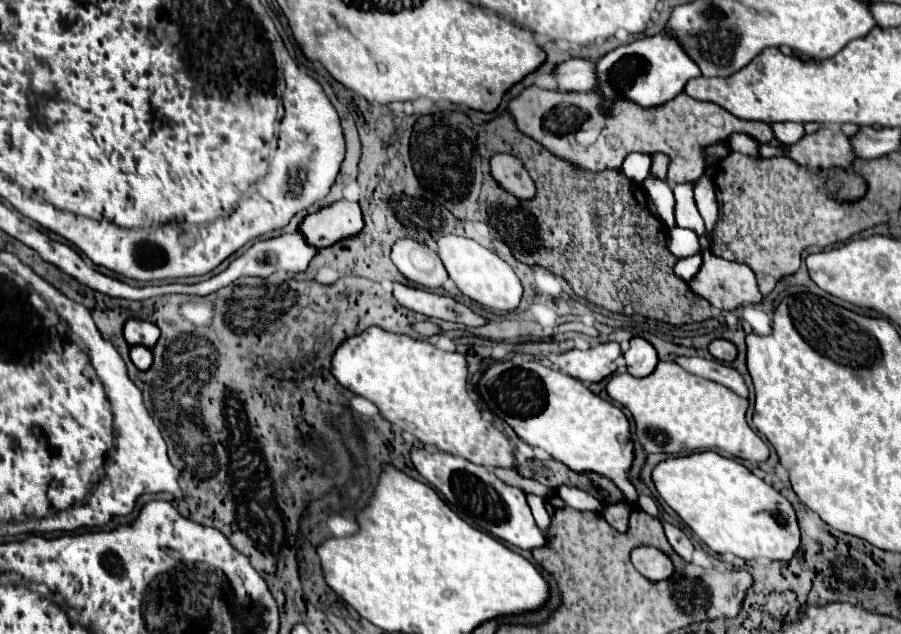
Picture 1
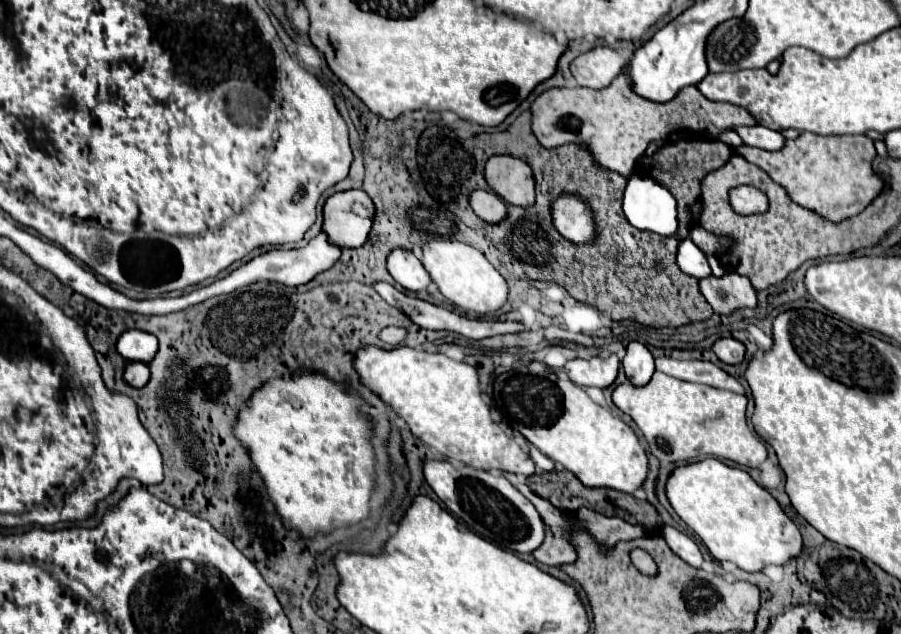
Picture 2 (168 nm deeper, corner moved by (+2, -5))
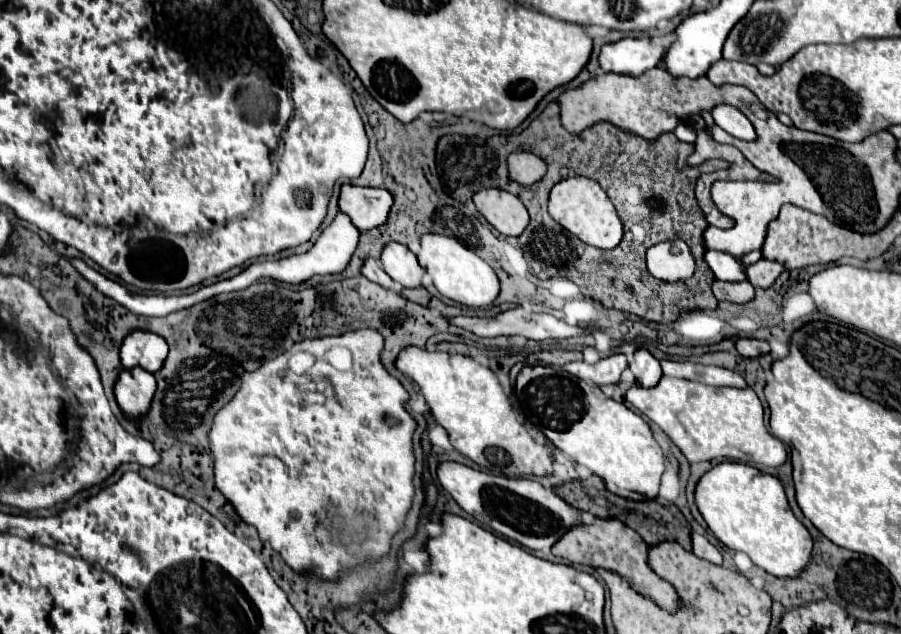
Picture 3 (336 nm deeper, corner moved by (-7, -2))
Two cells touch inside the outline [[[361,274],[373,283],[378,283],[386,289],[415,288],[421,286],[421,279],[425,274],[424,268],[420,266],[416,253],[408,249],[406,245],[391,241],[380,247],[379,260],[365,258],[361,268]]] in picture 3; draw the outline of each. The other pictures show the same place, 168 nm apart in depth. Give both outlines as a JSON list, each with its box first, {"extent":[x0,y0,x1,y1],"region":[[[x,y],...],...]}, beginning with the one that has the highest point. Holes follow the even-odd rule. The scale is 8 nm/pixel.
[{"extent":[379,241,426,288],"region":[[[395,241],[380,247],[379,264],[398,288],[420,287],[421,279],[426,275],[416,253]]]},{"extent":[361,257,396,289],"region":[[[367,257],[364,259],[361,269],[361,274],[373,283],[378,283],[386,289],[396,289],[396,284],[392,281],[391,277],[384,272],[383,268],[381,268],[379,260]]]}]

